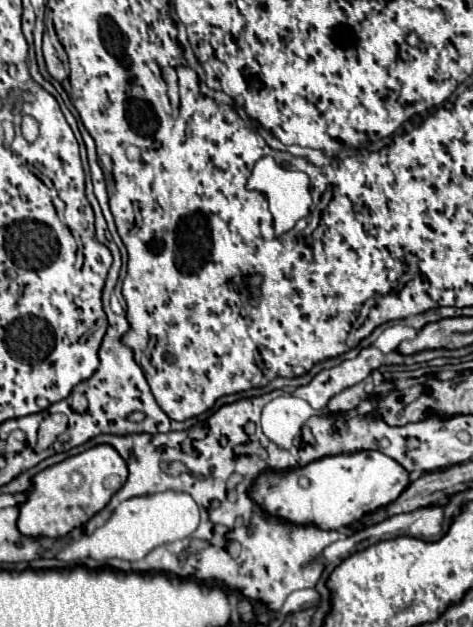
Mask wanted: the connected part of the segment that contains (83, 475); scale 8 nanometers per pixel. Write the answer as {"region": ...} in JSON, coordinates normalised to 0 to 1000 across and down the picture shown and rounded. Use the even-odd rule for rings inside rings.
{"region":[[[235,710],[192,713],[112,745],[91,748],[66,764],[57,796],[40,805],[36,844],[44,853],[66,860],[137,856],[146,847],[175,841],[197,821],[205,821],[264,767],[268,742],[256,726]]]}

